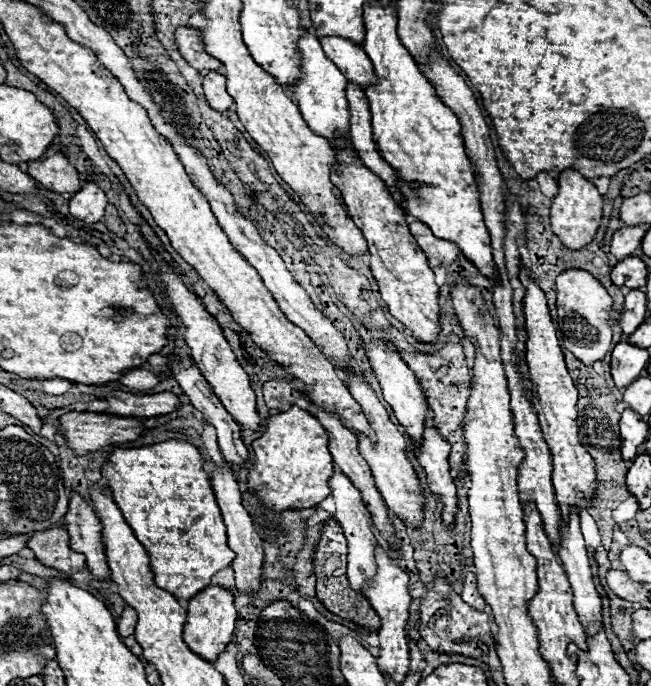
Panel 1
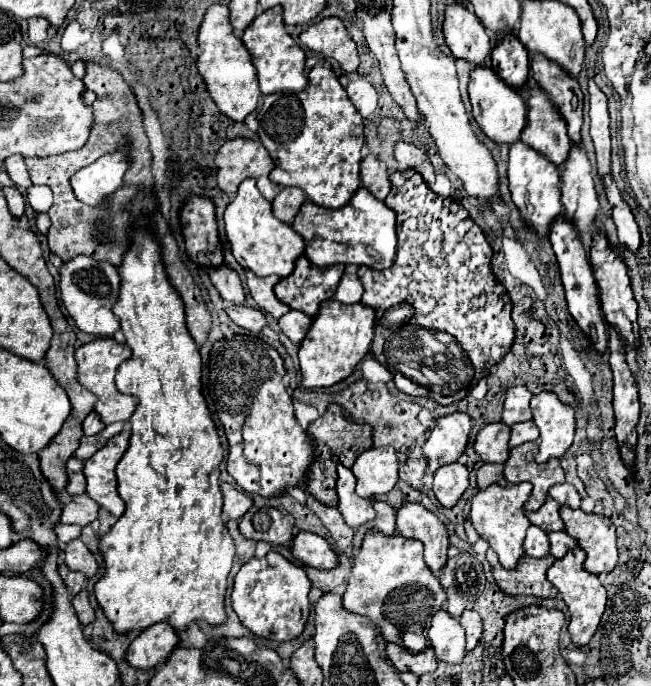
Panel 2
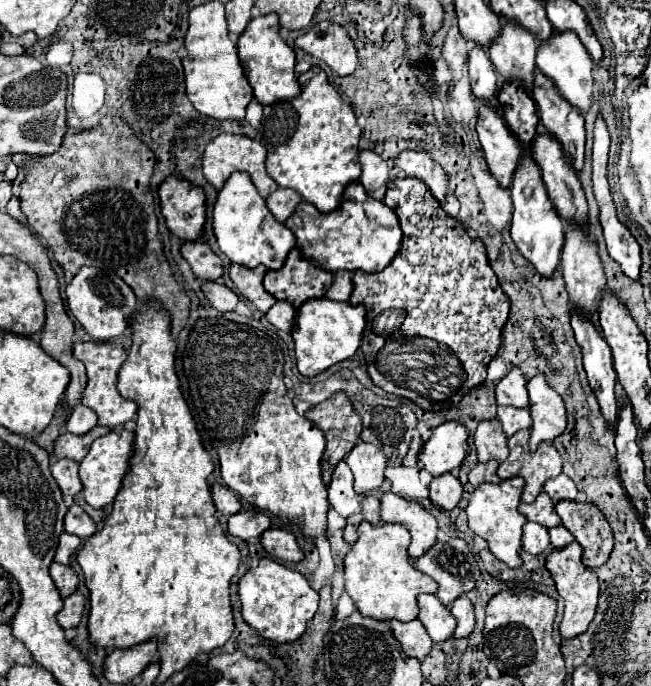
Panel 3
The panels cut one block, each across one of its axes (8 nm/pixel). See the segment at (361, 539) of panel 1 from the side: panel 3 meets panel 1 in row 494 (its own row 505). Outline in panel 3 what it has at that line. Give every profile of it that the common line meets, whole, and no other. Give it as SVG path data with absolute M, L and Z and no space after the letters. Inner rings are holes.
M342 460L334 474L332 474L332 482L328 486L328 500L330 504L336 508L336 512L342 516L342 518L348 518L352 514L358 514L362 508L360 508L360 502L356 498L356 492L352 488L354 484L354 476L352 476L352 470L348 468L348 464Z

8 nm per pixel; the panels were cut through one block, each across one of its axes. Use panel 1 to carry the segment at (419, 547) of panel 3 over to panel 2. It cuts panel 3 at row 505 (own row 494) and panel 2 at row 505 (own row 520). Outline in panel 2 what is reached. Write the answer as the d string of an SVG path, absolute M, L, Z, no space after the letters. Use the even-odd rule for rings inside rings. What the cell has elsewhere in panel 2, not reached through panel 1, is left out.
M406 502L400 510L398 510L398 516L396 516L396 530L400 536L404 538L414 538L414 540L420 540L424 544L424 560L428 564L428 568L432 572L438 572L440 568L444 568L446 560L448 560L448 530L446 526L438 520L436 514L428 512L422 504L410 504Z

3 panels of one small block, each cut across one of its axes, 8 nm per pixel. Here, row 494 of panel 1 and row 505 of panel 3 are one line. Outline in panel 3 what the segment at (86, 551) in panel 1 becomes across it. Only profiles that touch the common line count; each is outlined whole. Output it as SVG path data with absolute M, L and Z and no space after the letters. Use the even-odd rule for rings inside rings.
M72 504L64 518L64 530L68 534L76 534L82 540L86 540L88 536L92 536L96 532L96 526L94 526L92 518L82 510L80 504Z

